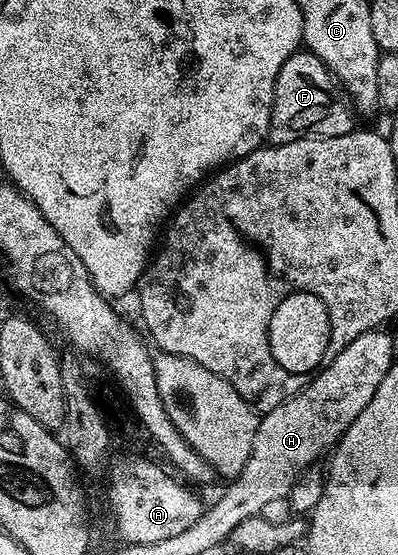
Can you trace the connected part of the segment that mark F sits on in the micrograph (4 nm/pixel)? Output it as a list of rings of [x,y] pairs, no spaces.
[[[298,50],[283,62],[283,70],[279,70],[279,78],[275,78],[275,98],[271,110],[268,139],[275,144],[286,144],[302,140],[304,136],[338,136],[354,131],[353,116],[355,109],[347,99],[342,87],[333,79],[333,73],[314,52]]]

